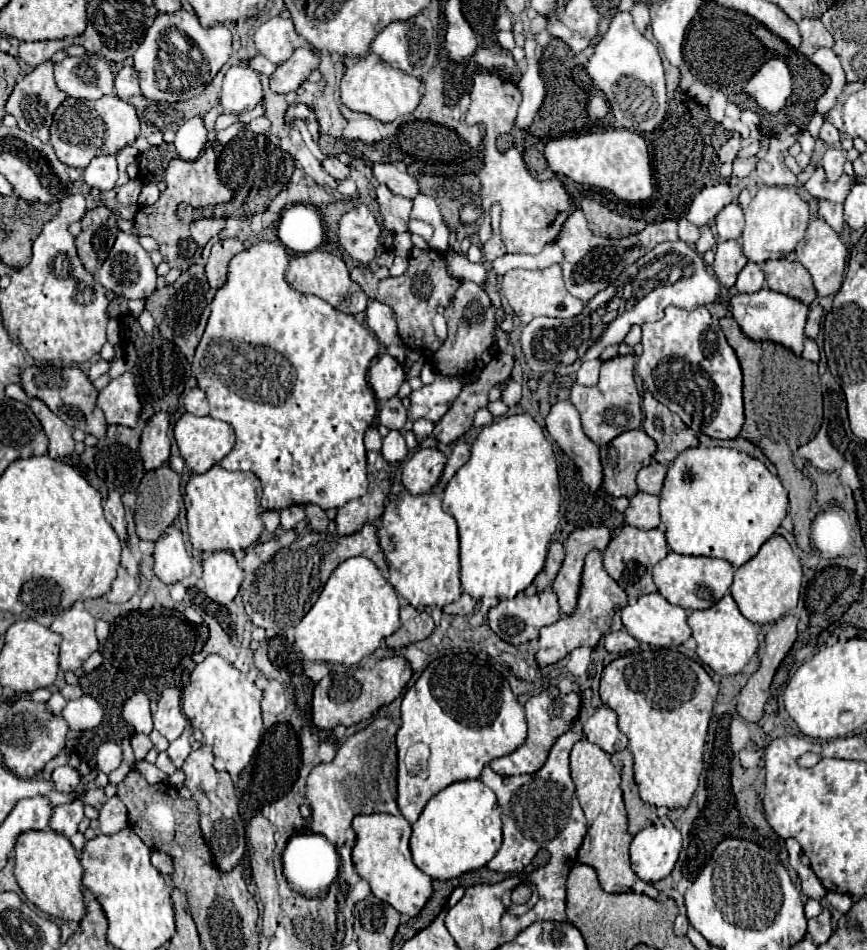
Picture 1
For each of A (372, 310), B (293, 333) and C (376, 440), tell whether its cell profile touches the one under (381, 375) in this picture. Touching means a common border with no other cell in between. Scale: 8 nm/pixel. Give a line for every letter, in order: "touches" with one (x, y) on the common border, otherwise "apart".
A: touches (394, 358)
B: touches (368, 380)
C: apart

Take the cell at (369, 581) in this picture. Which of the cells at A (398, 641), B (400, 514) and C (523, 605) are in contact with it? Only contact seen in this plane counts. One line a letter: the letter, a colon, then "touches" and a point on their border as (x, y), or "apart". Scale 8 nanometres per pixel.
A: touches (397, 629)
B: touches (392, 587)
C: apart

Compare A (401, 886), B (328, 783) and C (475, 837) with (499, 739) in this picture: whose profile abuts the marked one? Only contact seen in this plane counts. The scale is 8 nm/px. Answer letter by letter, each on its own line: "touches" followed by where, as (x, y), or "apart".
A: touches (404, 818)
B: touches (397, 749)
C: touches (439, 791)

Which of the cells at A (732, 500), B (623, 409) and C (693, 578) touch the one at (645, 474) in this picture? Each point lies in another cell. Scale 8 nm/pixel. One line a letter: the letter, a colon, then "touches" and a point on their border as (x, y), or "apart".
A: touches (663, 481)
B: apart
C: apart

